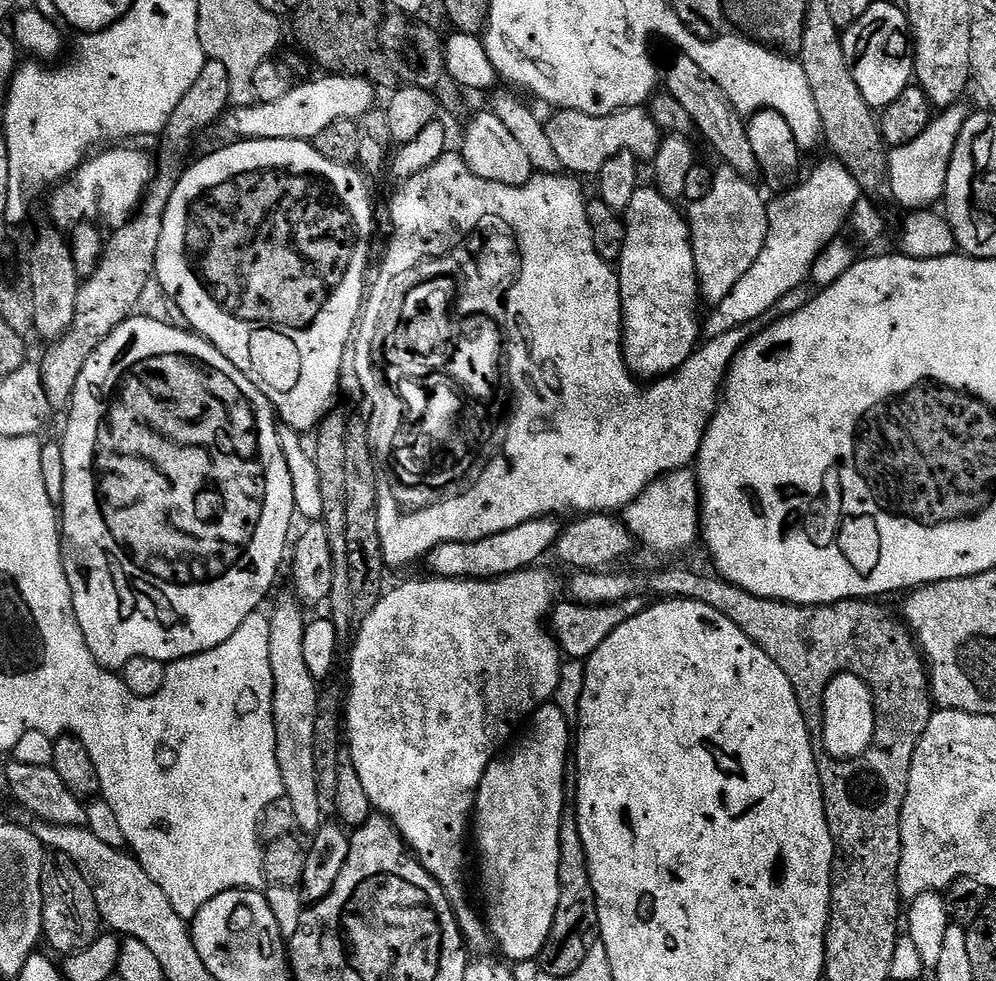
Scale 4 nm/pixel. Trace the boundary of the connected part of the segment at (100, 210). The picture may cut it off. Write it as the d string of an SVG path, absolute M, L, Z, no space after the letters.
M112 146L109 152L97 151L96 157L85 159L74 175L67 182L61 183L55 189L56 193L52 196L52 216L57 225L75 226L81 222L87 221L88 216L92 216L97 212L106 223L109 229L115 230L121 228L127 222L128 217L132 215L137 207L138 201L141 199L142 193L147 189L154 175L154 160L151 160L144 152L139 152L136 148L120 148L124 146Z

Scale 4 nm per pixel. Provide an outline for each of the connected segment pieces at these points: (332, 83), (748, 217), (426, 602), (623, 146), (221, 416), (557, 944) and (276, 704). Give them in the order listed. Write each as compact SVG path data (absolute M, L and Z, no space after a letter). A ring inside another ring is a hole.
M324 74L321 80L316 80L313 84L300 84L289 87L286 94L282 94L282 98L278 98L275 102L266 102L265 104L253 102L247 106L232 106L228 111L220 117L218 121L218 129L220 132L232 142L241 140L307 140L315 141L318 134L322 134L322 130L326 130L326 126L335 120L359 120L362 114L366 114L374 106L372 100L372 92L374 86L369 80L364 80L360 76L351 74Z
M717 167L713 171L712 185L706 198L695 201L689 207L692 209L687 209L696 277L700 282L700 298L705 305L720 304L762 253L767 236L768 205L752 183L749 177L738 174L733 168Z
M533 566L526 568L522 572L512 572L509 576L497 576L495 578L461 578L458 580L446 580L443 578L427 578L428 580L412 580L409 584L400 584L397 588L392 588L381 595L380 601L374 606L374 610L370 610L370 614L359 625L358 631L354 636L352 648L352 661L348 664L348 696L346 692L346 752L350 755L350 762L354 766L354 770L358 770L358 779L362 782L363 789L366 790L366 798L370 798L373 809L379 815L386 817L393 826L400 832L401 838L405 844L412 849L413 856L419 860L420 865L426 869L432 877L444 887L444 893L448 896L448 901L452 904L452 910L456 913L456 920L460 923L460 933L464 935L467 947L475 950L475 948L484 948L490 944L490 933L486 927L485 921L476 917L474 909L468 905L468 900L464 897L464 835L469 835L470 821L474 816L476 806L476 791L480 788L482 778L486 774L489 764L492 763L497 755L496 744L500 744L508 736L508 731L519 722L520 719L531 717L532 713L540 707L541 704L547 704L555 697L556 687L558 686L558 678L560 677L560 665L562 663L562 653L556 647L556 641L552 639L551 631L546 627L546 617L551 613L556 596L556 584L552 581L552 576L548 572L543 572L543 567Z
M644 106L623 108L608 116L591 116L577 108L561 108L551 114L553 116L547 117L544 129L554 154L558 154L560 168L581 177L595 177L619 152L634 154L640 162L651 162L660 148L662 133Z
M129 316L122 326L100 343L90 354L78 382L74 386L72 403L67 409L68 425L64 428L62 466L64 467L64 499L62 501L62 555L64 573L70 586L72 605L82 638L103 668L122 670L130 658L154 658L171 662L214 650L246 622L250 613L261 607L268 591L276 582L280 563L285 563L290 548L288 531L292 516L297 515L294 486L288 469L289 457L284 456L280 436L276 433L278 417L272 403L253 386L250 378L215 348L209 340L187 327L175 328L152 316Z
M565 810L560 819L560 861L558 862L558 910L554 914L554 926L550 930L550 938L542 946L539 963L552 964L564 952L564 943L575 932L583 928L593 927L596 918L596 895L590 882L586 850L582 846L582 834L578 830L575 811Z
M293 597L280 599L274 612L269 613L270 670L274 684L272 713L276 731L276 757L278 770L282 772L282 786L290 806L294 806L296 828L305 834L317 832L322 823L318 810L318 788L314 774L314 722L320 709L321 689L302 658L302 638L305 617L298 612Z

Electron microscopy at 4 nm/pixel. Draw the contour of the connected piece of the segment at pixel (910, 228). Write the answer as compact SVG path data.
M921 138L908 142L906 146L893 148L888 155L888 175L886 189L888 188L893 200L912 213L904 222L902 242L905 246L905 255L922 258L925 262L930 258L950 256L957 249L957 242L953 230L947 219L940 215L922 210L935 203L938 204L944 196L946 178L949 177L950 160L953 158L955 139L928 140Z

